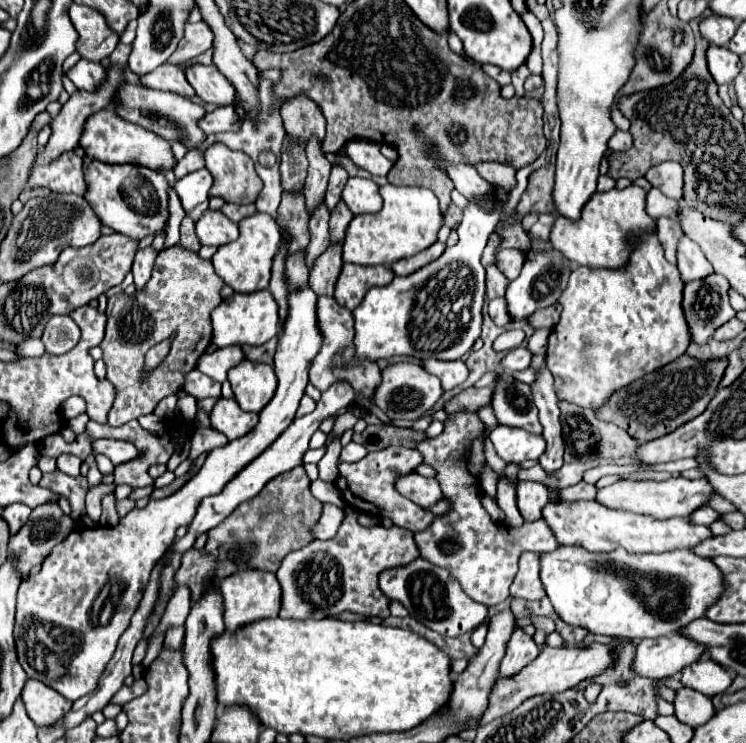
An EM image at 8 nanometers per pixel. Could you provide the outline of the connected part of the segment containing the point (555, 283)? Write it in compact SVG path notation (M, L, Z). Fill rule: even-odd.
M531 251L527 261L523 263L521 275L515 281L509 283L507 293L505 293L507 311L511 311L511 321L527 319L537 309L543 309L543 307L549 307L549 305L557 303L559 295L567 287L569 275L571 275L571 267L569 267L569 263L565 263L561 259L561 255L557 251L551 251L551 253L535 253L535 251Z

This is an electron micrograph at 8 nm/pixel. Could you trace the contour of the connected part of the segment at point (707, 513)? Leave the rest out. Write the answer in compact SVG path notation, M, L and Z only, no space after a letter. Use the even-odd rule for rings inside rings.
M713 507L697 509L697 511L691 515L691 521L697 523L697 525L711 525L713 521L719 521L719 519L721 519L721 513L717 513Z

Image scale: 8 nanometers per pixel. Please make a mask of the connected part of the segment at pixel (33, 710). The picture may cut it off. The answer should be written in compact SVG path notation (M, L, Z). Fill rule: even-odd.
M27 679L21 699L25 703L27 715L39 727L57 723L71 711L71 705L73 705L71 701L61 697L57 691L53 691L51 687L47 687L45 683L35 681L35 679Z

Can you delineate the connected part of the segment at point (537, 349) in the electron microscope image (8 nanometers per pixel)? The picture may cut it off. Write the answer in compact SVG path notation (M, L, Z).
M537 329L533 333L533 337L529 339L531 353L545 353L547 351L547 335L549 335L547 329Z

